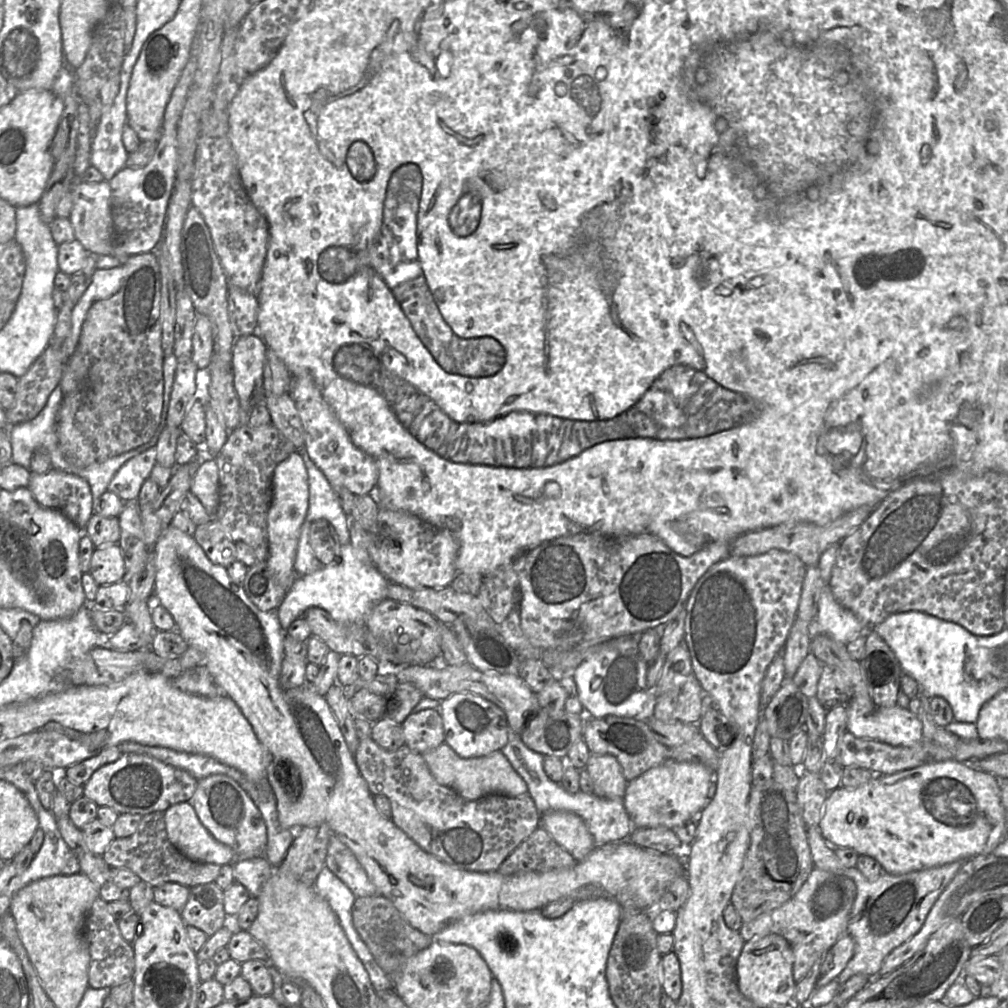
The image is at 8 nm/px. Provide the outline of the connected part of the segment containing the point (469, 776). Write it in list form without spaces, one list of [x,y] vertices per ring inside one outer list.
[[[446,743],[422,753],[431,774],[436,781],[451,788],[462,798],[473,801],[490,794],[503,794],[517,797],[528,793],[523,778],[513,769],[501,751],[473,758],[461,758]]]

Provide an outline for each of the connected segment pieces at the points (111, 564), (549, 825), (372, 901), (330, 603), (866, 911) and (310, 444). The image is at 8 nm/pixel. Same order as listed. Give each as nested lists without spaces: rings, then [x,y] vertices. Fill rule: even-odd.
[[[118,544],[95,548],[89,574],[99,586],[110,585],[126,578],[124,556]]]
[[[551,811],[541,814],[540,826],[579,862],[596,847],[583,819],[569,811]]]
[[[381,895],[356,897],[351,910],[352,923],[378,966],[393,981],[405,961],[427,948],[434,940],[412,927],[394,904]]]
[[[348,542],[341,546],[340,554],[332,563],[319,570],[296,577],[292,587],[287,592],[276,614],[284,632],[291,623],[302,617],[311,607],[324,609],[339,623],[364,623],[373,607],[387,598],[387,588],[390,581],[383,576],[373,563],[361,561]]]
[[[818,826],[807,828],[807,838],[814,867],[845,875],[855,882],[857,888],[846,930],[846,934],[854,941],[854,954],[837,977],[839,984],[844,984],[850,977],[859,973],[871,980],[877,977],[885,957],[920,930],[933,904],[965,862],[957,860],[902,875],[882,872],[875,880],[868,880],[856,866],[845,868],[841,865],[832,849],[834,844],[824,839]]]
[[[292,377],[290,394],[303,424],[308,455],[325,475],[332,488],[345,487],[353,495],[373,494],[378,479],[375,460],[354,445],[348,431],[339,421],[312,377]]]

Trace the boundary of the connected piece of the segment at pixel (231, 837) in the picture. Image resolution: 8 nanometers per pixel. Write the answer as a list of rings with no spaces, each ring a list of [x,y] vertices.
[[[214,774],[198,781],[190,799],[199,820],[215,840],[230,847],[237,860],[264,856],[267,842],[267,827],[255,802],[232,778]]]

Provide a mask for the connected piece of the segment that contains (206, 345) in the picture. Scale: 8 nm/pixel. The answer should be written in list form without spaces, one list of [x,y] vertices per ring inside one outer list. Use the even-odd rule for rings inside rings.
[[[198,314],[192,337],[191,359],[198,370],[208,369],[214,354],[213,327],[209,318]]]

